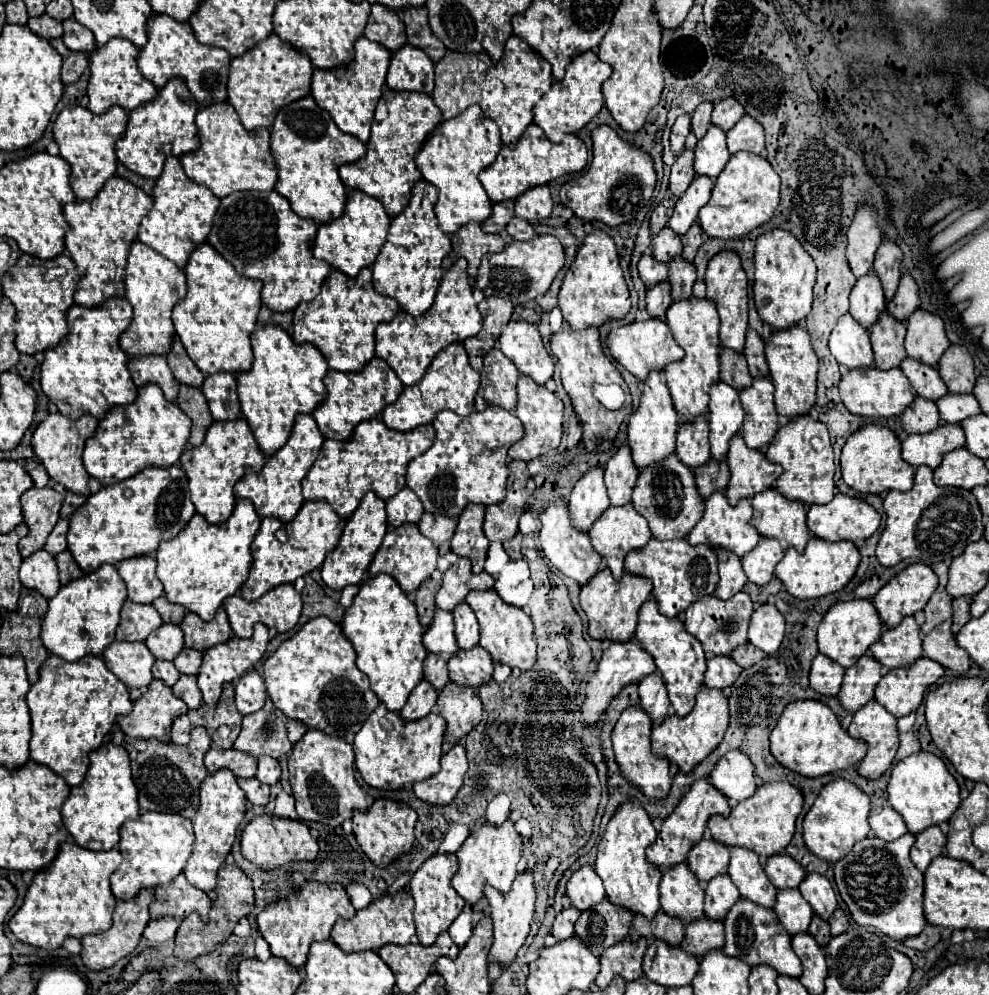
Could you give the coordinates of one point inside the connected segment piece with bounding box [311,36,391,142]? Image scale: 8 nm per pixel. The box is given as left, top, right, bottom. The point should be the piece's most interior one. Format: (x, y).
(349, 94)

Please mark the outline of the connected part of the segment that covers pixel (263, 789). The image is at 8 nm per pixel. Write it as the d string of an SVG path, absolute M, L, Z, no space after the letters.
M255 776L249 778L249 780L239 780L239 786L241 786L241 790L245 792L245 796L247 796L247 800L251 804L259 804L259 806L267 804L267 800L269 800L269 786L261 784Z

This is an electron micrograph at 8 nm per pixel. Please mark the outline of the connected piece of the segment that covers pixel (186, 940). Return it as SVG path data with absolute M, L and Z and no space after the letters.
M223 864L217 872L217 886L215 886L215 894L217 898L213 900L211 912L209 912L209 922L203 922L201 916L197 916L197 912L189 914L175 936L175 956L189 960L189 958L197 958L201 954L211 952L217 944L221 944L223 940L227 940L233 934L235 924L247 916L253 908L253 882L251 878L237 866L237 864Z

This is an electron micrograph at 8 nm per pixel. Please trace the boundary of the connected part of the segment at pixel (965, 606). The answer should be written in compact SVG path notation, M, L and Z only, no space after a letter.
M961 596L961 598L953 600L953 634L957 634L959 628L971 618L969 616L971 602L973 602L973 596Z

